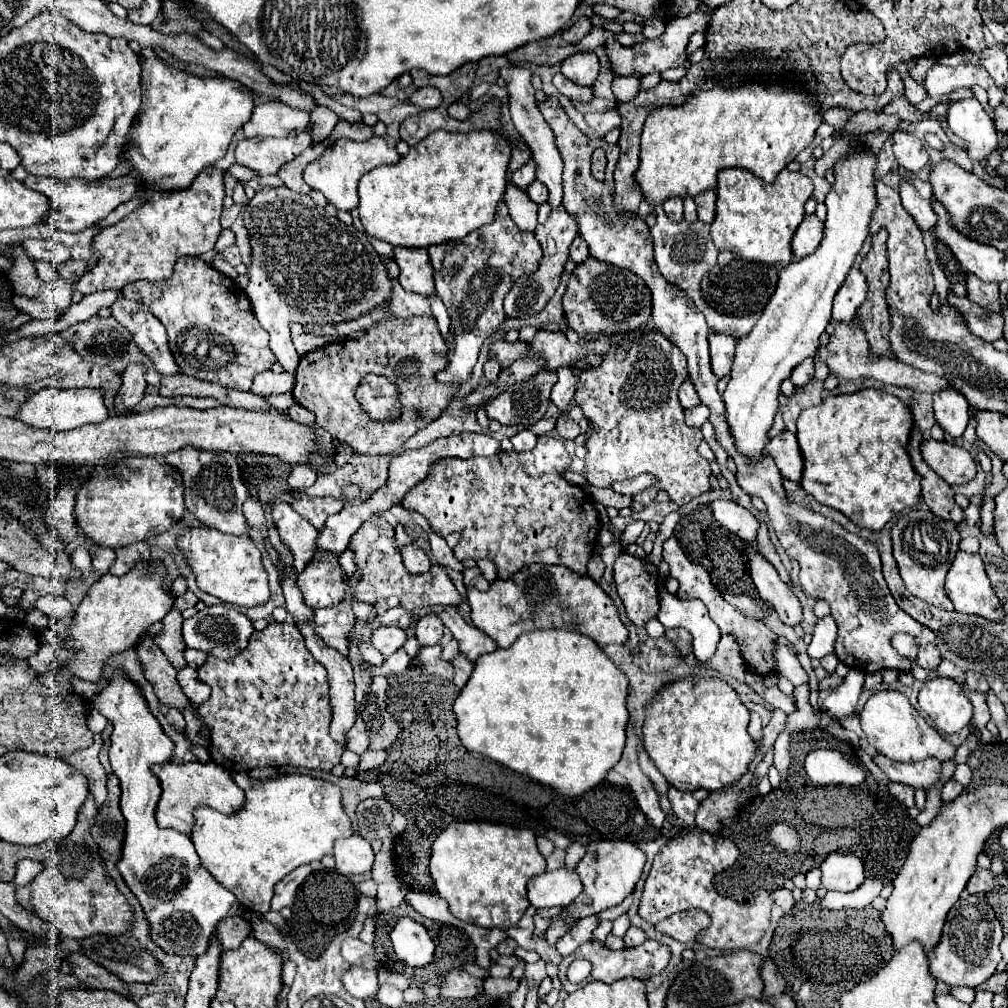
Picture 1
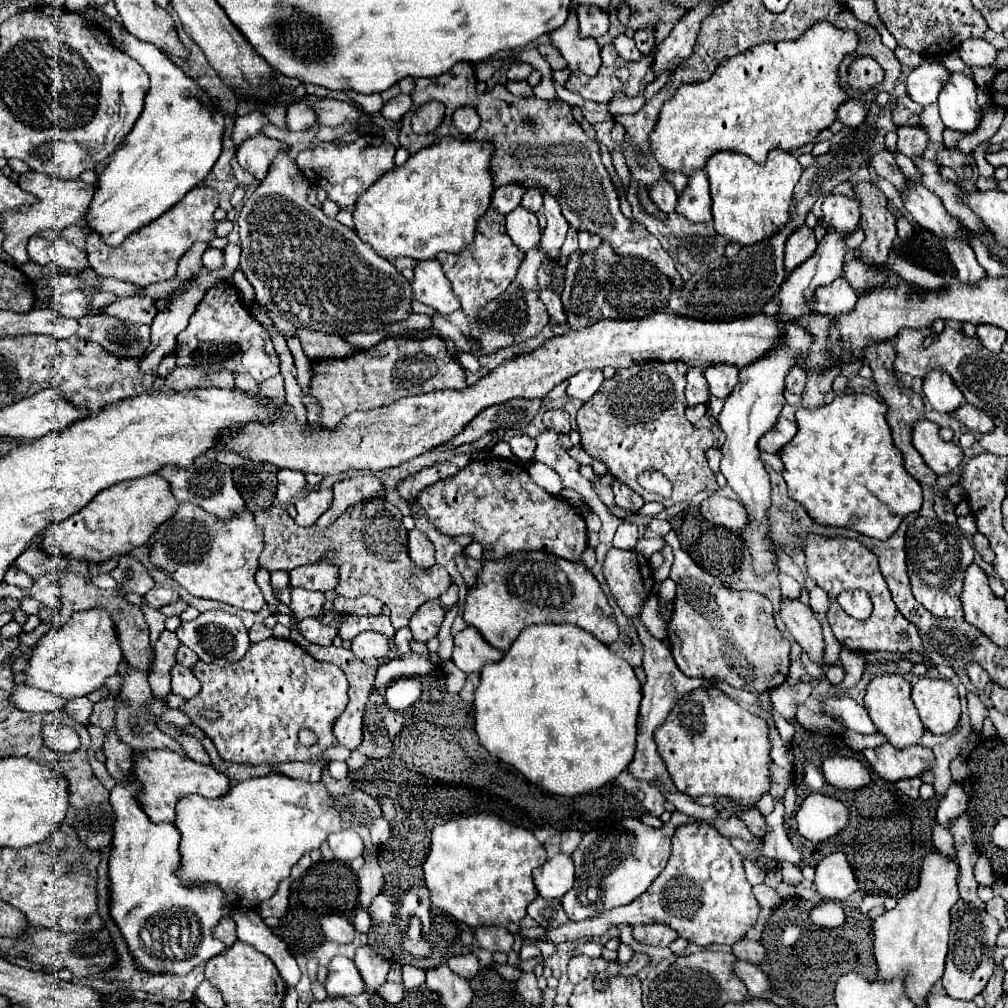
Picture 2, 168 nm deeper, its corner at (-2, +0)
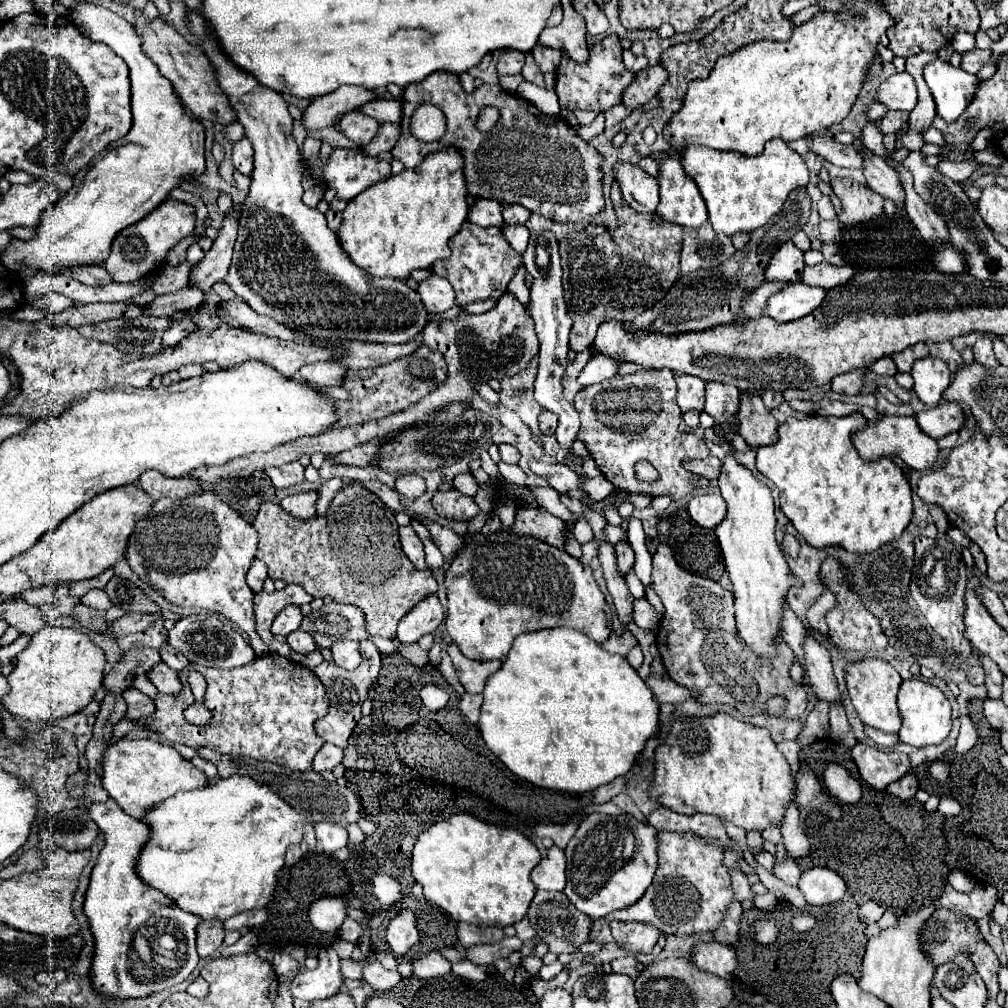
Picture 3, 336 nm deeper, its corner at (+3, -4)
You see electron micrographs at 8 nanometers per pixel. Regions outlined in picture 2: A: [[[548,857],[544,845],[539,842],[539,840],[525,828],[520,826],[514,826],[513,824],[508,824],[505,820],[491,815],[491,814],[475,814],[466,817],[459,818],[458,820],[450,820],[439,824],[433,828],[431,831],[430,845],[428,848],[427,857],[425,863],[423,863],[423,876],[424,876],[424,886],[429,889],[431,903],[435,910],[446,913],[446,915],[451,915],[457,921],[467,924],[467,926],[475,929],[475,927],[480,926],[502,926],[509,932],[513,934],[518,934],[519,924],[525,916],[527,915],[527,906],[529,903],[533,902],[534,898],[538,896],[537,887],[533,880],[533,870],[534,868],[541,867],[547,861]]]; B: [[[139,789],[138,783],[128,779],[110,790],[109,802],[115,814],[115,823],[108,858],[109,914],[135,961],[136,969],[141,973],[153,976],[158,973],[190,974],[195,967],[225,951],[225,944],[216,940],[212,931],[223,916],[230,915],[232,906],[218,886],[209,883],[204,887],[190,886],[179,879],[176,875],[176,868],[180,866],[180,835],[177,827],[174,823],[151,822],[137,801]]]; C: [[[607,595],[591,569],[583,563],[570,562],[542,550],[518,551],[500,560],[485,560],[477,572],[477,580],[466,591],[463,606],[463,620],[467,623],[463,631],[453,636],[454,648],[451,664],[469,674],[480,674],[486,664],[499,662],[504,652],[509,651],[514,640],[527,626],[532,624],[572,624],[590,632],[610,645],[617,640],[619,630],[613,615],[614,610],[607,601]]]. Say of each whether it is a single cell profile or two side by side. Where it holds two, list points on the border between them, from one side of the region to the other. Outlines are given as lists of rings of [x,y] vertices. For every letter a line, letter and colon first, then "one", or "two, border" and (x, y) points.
A: one
B: one
C: two, border (467, 625), (471, 625), (488, 643), (503, 653)

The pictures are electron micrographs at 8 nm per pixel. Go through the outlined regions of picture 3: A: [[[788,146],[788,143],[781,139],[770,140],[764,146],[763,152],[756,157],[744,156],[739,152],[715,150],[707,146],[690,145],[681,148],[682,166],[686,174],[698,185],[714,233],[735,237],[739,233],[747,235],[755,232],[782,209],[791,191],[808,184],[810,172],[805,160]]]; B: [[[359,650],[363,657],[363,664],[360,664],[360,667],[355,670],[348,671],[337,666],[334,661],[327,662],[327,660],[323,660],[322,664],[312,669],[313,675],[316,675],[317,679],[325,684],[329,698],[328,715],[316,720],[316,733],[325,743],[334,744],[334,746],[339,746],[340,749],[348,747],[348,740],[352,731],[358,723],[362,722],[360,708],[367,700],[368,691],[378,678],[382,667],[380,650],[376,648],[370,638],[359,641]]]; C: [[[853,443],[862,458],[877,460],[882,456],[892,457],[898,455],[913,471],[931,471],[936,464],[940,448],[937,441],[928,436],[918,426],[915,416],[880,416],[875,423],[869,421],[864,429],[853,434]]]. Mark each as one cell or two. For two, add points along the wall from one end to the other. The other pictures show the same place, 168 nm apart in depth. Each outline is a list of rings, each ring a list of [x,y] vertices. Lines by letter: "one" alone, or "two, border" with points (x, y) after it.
A: one
B: one
C: one

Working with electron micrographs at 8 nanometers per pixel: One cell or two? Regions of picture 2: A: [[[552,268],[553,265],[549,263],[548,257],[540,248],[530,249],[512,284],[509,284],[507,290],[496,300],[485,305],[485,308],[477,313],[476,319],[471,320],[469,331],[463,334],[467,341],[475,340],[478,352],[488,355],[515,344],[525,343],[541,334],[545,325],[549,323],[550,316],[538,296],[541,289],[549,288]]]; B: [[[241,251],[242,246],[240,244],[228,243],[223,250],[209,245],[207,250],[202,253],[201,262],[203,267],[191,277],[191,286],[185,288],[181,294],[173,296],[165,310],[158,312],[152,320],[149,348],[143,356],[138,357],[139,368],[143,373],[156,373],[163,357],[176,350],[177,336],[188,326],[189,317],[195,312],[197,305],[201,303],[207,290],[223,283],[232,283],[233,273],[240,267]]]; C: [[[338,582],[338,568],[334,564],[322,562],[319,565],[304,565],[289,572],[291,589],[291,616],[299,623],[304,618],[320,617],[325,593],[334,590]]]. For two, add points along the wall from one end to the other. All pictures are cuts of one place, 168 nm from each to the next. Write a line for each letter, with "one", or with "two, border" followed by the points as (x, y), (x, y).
A: one
B: two, border (222, 250), (223, 261), (219, 267), (210, 269), (205, 265), (203, 266)
C: two, border (290, 588), (305, 587), (324, 594)

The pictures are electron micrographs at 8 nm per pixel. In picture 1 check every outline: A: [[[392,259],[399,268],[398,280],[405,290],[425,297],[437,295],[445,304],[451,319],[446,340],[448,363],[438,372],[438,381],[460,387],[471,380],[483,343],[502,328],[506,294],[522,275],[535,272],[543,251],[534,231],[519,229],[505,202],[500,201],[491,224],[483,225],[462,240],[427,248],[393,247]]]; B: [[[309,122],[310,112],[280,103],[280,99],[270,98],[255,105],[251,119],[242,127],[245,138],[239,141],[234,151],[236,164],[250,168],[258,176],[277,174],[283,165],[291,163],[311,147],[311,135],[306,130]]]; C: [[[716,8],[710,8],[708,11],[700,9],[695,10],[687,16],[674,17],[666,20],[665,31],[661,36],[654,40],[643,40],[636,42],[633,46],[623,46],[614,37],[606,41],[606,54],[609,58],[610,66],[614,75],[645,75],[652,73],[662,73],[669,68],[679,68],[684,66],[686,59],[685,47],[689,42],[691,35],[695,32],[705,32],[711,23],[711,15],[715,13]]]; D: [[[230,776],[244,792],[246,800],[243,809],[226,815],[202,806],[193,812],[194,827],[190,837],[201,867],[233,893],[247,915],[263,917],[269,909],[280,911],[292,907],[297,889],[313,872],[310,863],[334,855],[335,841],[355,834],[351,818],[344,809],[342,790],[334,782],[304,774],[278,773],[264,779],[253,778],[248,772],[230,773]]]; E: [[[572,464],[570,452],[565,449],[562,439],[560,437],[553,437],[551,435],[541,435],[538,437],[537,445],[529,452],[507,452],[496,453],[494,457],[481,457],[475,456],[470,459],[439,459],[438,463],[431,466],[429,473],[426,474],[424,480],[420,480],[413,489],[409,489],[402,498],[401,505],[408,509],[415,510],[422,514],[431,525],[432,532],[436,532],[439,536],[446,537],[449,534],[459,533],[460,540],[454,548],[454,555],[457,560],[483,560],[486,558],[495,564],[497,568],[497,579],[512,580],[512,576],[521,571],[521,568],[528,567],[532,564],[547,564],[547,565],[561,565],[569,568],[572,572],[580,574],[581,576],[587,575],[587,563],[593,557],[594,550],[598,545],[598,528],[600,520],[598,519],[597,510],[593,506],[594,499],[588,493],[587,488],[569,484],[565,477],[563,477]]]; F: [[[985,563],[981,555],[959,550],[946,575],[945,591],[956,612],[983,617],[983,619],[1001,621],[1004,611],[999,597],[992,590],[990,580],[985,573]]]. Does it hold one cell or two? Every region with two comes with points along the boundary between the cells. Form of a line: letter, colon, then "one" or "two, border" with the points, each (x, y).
A: two, border (426, 248), (433, 270), (434, 292), (436, 294)
B: two, border (305, 129), (285, 137), (256, 136), (245, 138)
C: one
D: two, border (309, 865), (298, 865), (274, 886), (273, 895), (269, 903), (270, 908)
E: one
F: one

